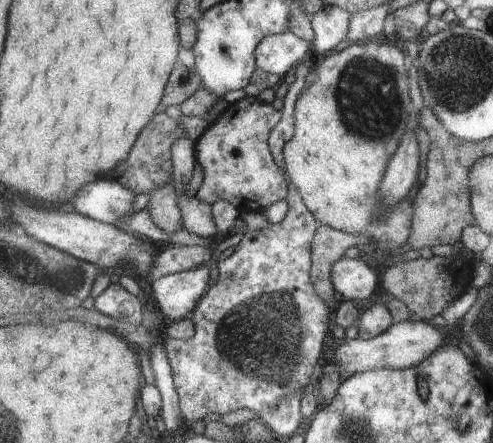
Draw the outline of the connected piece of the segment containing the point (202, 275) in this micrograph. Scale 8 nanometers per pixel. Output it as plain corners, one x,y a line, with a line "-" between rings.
207,264
178,273
157,276
152,280
153,300
168,324
185,319
196,308
209,286

